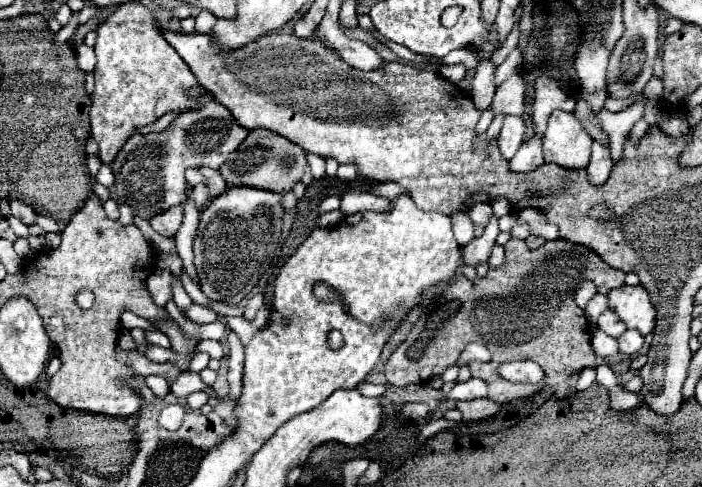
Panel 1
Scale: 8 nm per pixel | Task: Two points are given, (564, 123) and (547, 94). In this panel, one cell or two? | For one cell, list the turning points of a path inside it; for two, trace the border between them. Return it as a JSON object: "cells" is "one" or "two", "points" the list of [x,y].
{"cells":"two","points":[[542,136],[546,131],[549,117],[553,114],[553,111],[565,110],[568,112],[573,112]]}

